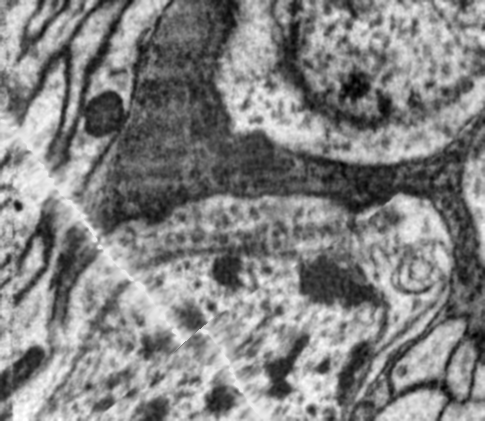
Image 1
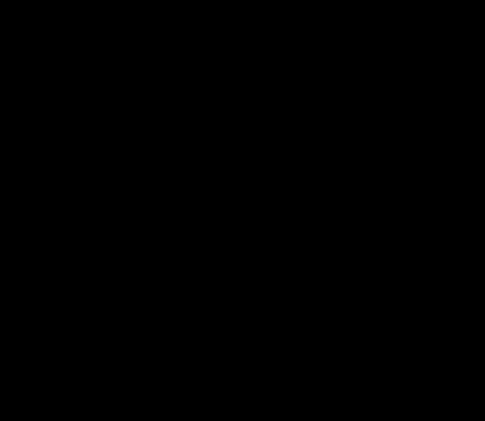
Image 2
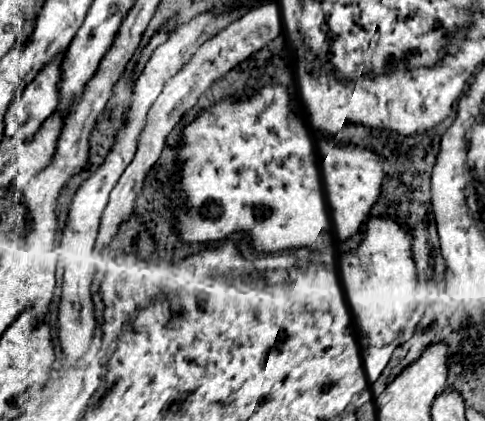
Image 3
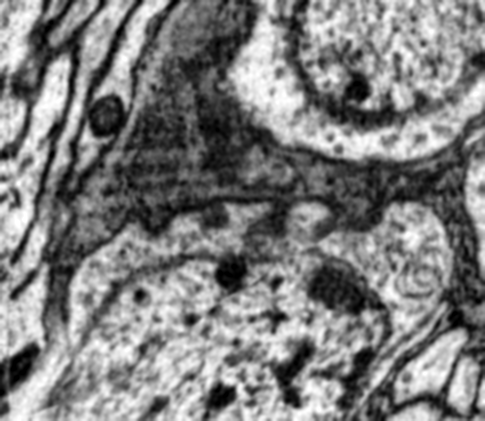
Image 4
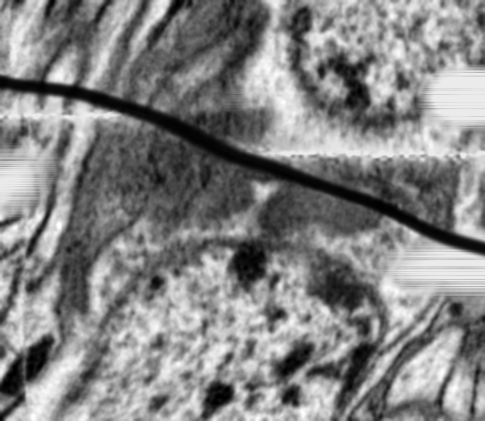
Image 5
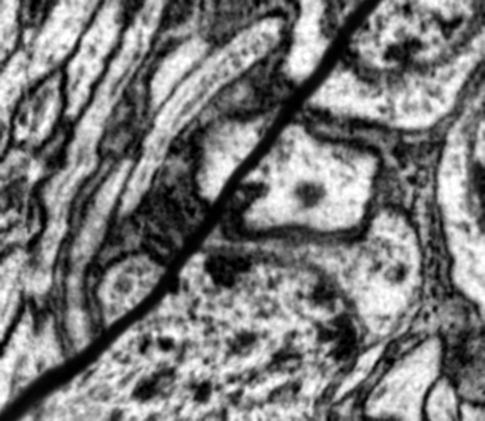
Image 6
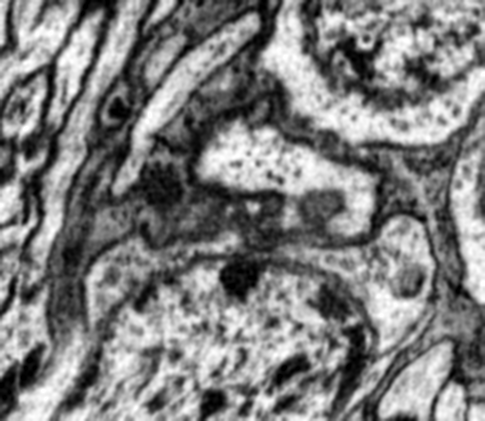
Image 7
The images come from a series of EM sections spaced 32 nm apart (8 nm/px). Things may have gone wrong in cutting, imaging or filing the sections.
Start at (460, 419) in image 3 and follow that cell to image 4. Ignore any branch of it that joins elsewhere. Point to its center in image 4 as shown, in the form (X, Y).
(461, 397)

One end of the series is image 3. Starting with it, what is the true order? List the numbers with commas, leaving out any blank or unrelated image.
3, 6, 7, 5, 4, 1

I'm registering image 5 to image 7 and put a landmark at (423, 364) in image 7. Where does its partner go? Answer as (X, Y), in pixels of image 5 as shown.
(431, 355)

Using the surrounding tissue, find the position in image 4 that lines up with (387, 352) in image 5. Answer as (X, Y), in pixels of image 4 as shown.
(389, 355)

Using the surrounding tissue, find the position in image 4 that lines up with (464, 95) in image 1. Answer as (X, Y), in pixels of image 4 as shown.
(466, 98)

